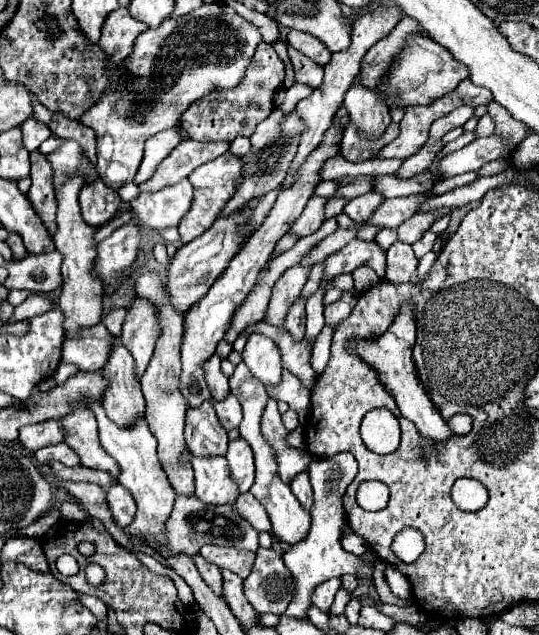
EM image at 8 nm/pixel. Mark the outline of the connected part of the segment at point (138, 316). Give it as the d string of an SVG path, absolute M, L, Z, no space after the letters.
M135 300L123 322L121 340L135 358L135 376L141 378L157 342L157 320L149 304Z

